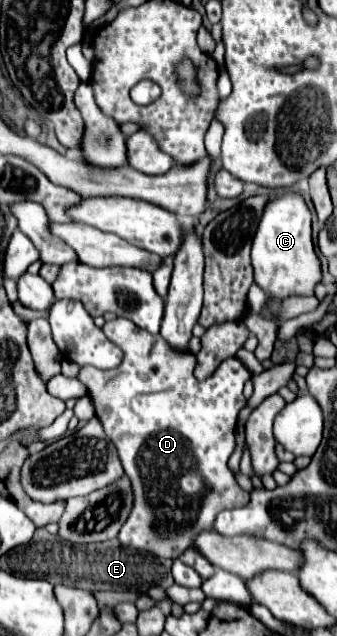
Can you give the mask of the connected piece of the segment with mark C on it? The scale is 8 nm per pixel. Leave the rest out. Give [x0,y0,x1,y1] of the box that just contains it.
[251,191,321,297]

